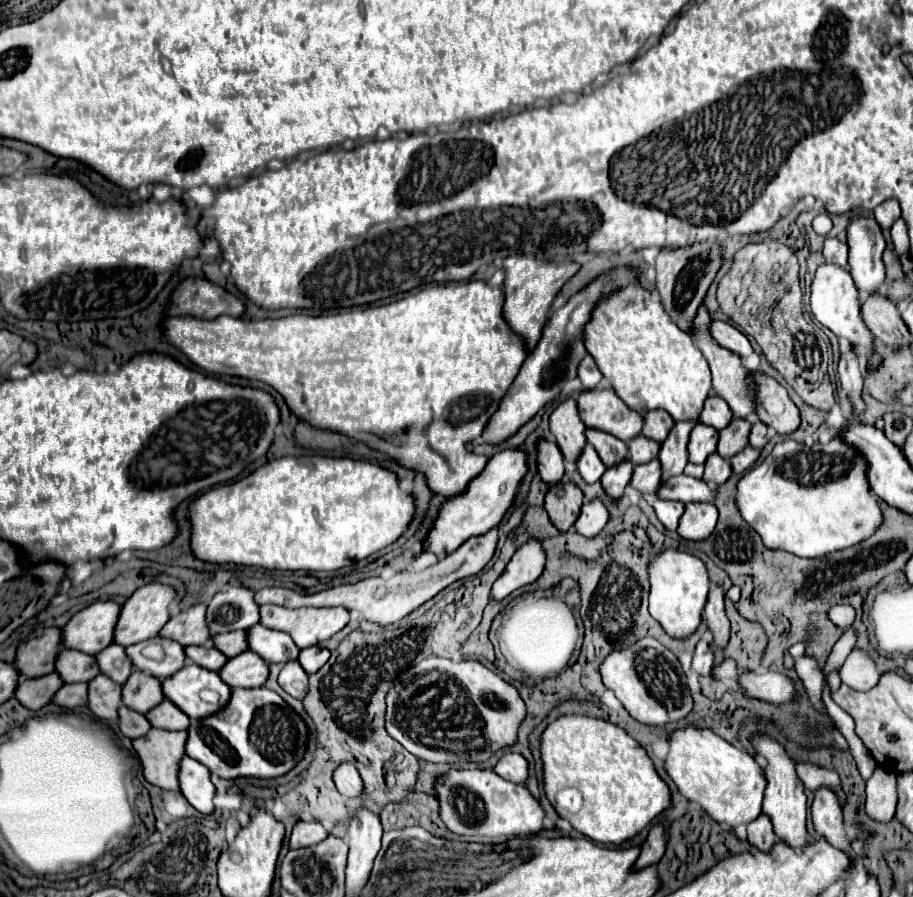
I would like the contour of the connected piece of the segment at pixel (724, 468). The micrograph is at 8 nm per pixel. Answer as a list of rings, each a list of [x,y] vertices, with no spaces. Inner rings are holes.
[[[718,454],[708,456],[708,460],[706,460],[704,466],[706,466],[706,470],[704,470],[702,480],[708,482],[708,484],[712,484],[712,486],[720,486],[720,484],[724,484],[732,476],[730,460],[724,460]]]

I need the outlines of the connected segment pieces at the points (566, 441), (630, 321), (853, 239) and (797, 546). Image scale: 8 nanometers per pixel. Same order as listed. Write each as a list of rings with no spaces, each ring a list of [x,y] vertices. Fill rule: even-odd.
[[[564,400],[550,416],[550,432],[556,438],[558,448],[570,464],[576,464],[576,456],[580,456],[580,448],[586,444],[586,426],[578,416],[576,400]]]
[[[630,284],[622,292],[614,292],[600,308],[594,310],[592,320],[586,324],[584,332],[586,350],[594,356],[604,378],[612,382],[614,392],[636,412],[644,414],[650,410],[664,408],[674,420],[698,420],[700,408],[712,390],[712,372],[704,354],[694,346],[688,332],[672,324],[672,318],[664,312],[664,306],[658,298],[652,296],[642,284]]]
[[[856,216],[848,224],[848,246],[850,246],[850,276],[860,294],[870,296],[878,292],[878,286],[886,280],[886,266],[882,252],[886,248],[880,228],[870,218]],[[874,230],[878,230],[878,234]]]
[[[834,436],[828,444],[816,442],[812,448],[794,440],[784,440],[774,446],[770,456],[760,466],[748,470],[740,478],[736,504],[742,518],[752,524],[768,548],[786,550],[802,558],[820,558],[828,552],[860,544],[860,540],[866,540],[882,526],[884,514],[880,510],[878,496],[870,494],[866,476],[868,466],[864,456],[860,456],[860,452],[856,452],[850,444],[844,444],[840,436]]]

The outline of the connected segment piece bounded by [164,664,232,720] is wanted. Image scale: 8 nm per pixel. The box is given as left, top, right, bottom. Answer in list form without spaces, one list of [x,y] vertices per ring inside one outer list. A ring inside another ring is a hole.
[[[186,664],[180,672],[164,680],[164,696],[172,700],[186,716],[192,720],[202,720],[202,716],[212,716],[224,708],[230,700],[232,688],[220,680],[218,672],[208,672],[198,664]],[[202,688],[216,690],[220,694],[218,704],[206,704],[198,698]]]

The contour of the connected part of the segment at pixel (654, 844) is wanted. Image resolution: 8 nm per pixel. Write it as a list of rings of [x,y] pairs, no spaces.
[[[656,824],[656,826],[650,830],[648,840],[646,840],[644,846],[642,846],[642,852],[640,852],[634,868],[636,868],[636,870],[642,870],[642,868],[646,868],[646,866],[650,866],[650,864],[656,864],[656,862],[662,858],[662,854],[664,854],[664,828]]]

